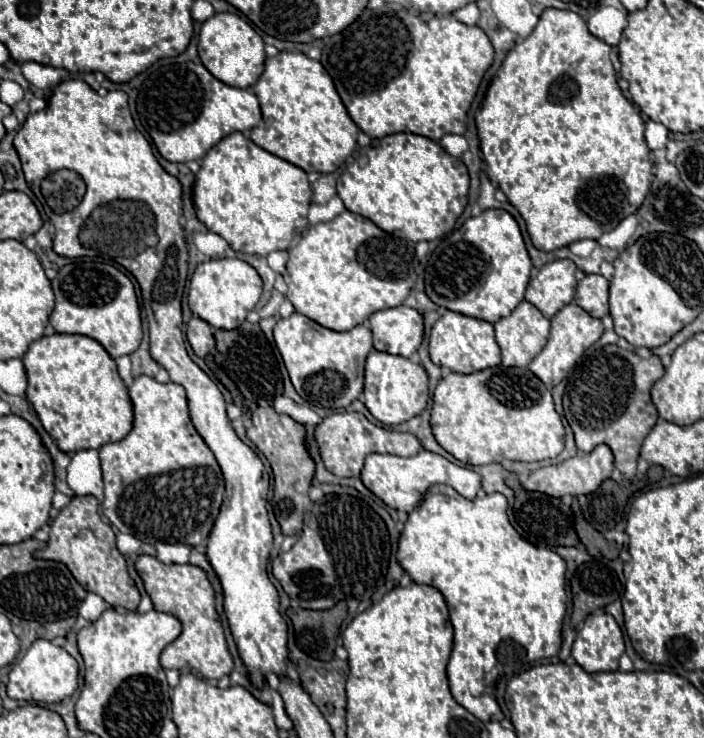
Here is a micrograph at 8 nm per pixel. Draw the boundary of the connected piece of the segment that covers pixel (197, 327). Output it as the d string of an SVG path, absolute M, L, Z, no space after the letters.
M200 317L190 319L190 323L186 327L186 337L188 337L188 343L190 343L192 351L202 359L214 347L214 337L212 337L210 325L206 321L202 321Z

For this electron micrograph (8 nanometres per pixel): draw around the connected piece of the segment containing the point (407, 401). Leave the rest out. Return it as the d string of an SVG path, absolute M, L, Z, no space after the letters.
M370 351L364 369L364 405L384 425L400 425L424 411L428 403L428 375L422 365L406 357Z

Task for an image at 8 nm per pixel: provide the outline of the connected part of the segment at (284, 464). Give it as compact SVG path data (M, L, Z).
M260 407L252 414L252 422L260 437L248 437L258 451L264 453L272 471L274 471L274 503L276 503L276 519L282 527L284 535L296 535L294 531L302 529L302 517L306 511L304 497L312 485L314 477L314 461L308 457L304 449L304 427L296 423L288 415L278 415L271 407Z

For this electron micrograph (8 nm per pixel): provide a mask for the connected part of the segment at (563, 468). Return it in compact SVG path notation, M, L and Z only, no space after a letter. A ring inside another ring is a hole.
M598 445L592 453L580 453L556 465L546 465L532 471L524 481L522 487L526 491L540 491L550 497L564 497L564 495L588 495L600 487L604 479L610 477L614 469L614 457L608 445Z

